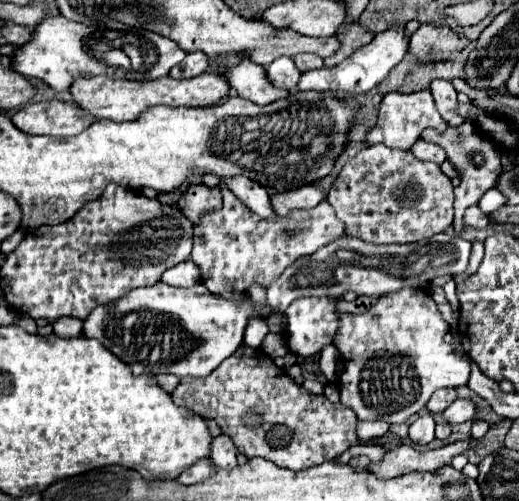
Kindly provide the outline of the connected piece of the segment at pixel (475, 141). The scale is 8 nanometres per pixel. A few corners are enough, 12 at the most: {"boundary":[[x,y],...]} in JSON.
{"boundary":[[469,121],[421,139],[441,145],[457,169],[455,233],[503,171],[499,149]]}

